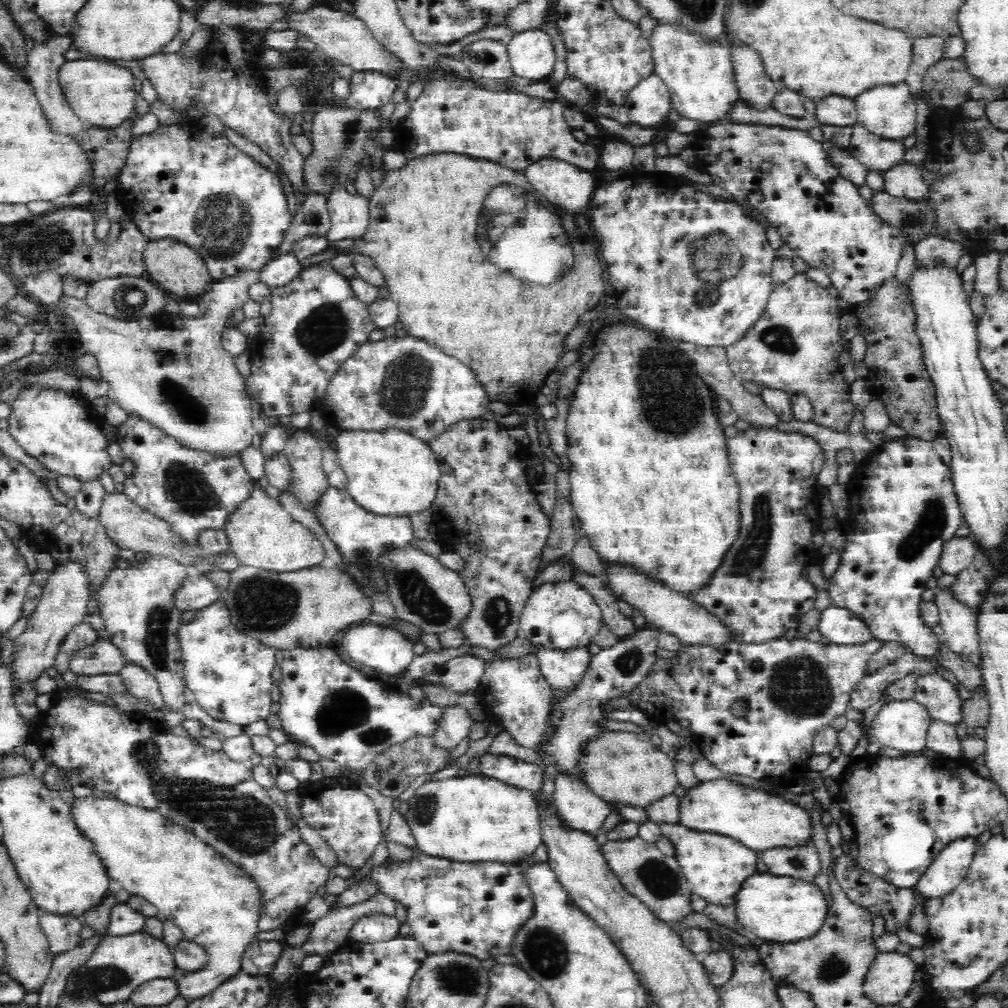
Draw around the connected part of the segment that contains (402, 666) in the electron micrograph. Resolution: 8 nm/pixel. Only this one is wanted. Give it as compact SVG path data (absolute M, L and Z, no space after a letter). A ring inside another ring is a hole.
M366 621L348 627L348 630L344 632L341 647L354 661L390 676L406 672L415 656L412 642L402 632L392 627Z

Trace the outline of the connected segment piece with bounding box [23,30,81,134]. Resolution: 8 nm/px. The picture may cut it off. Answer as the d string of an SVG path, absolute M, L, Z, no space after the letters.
M48 30L39 40L36 40L32 48L27 48L23 69L29 83L33 85L35 95L40 101L41 107L52 117L53 124L56 124L57 128L61 129L61 132L77 134L81 128L81 122L71 109L59 79L61 68L67 61L64 54L68 50L70 50L70 37L68 34L62 35L61 33Z

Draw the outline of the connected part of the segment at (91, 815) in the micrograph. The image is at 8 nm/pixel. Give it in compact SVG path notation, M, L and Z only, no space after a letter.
M88 793L86 797L75 797L70 807L70 819L74 826L92 843L95 853L105 865L109 877L118 880L130 895L143 896L165 914L165 920L171 920L181 928L187 940L205 947L208 964L187 977L175 977L174 986L178 995L187 1001L202 998L210 994L224 982L224 978L232 976L240 969L240 954L246 944L256 940L256 910L258 900L254 892L254 883L235 870L214 848L202 842L194 833L174 824L162 813L142 808L137 804L128 804L114 797L98 797Z

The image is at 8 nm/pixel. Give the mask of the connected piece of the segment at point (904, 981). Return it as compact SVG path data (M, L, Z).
M879 952L865 980L865 993L879 1006L898 1005L910 992L918 966L907 954Z

